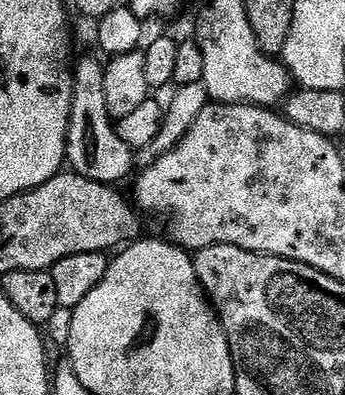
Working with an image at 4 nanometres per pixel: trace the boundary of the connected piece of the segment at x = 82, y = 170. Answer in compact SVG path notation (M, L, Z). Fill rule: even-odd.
M99 57L96 58L82 59L80 63L75 63L72 71L66 162L71 173L111 186L120 184L131 172L132 166L134 167L134 152L126 144L122 144L122 140L116 135L114 119L108 114L104 91L100 89L104 85L105 63ZM92 86L96 86L96 90L92 90Z

